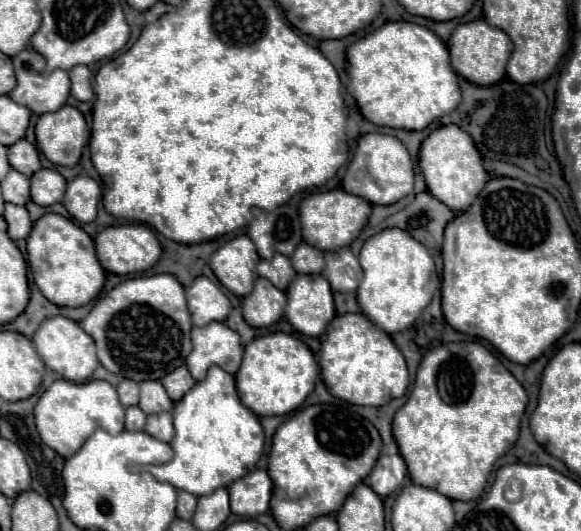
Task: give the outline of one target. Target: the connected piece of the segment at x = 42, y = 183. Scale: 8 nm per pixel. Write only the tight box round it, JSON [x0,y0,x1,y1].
[30,169,66,207]

